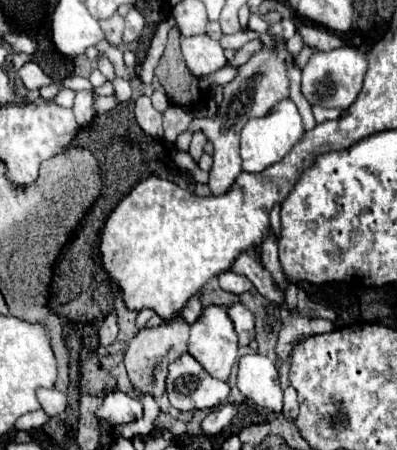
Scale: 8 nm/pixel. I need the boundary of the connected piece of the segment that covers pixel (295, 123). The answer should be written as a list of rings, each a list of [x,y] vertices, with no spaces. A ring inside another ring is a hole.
[[[283,99],[269,115],[249,119],[247,125],[241,131],[241,161],[243,171],[247,173],[261,173],[265,167],[279,163],[295,143],[299,143],[305,135],[301,115],[297,111],[297,105],[291,99]]]

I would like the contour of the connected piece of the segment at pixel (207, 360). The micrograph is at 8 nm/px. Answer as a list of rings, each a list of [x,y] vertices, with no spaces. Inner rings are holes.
[[[207,305],[201,311],[201,317],[191,323],[191,337],[189,337],[189,353],[205,367],[209,375],[215,379],[229,379],[231,367],[237,363],[237,333],[233,327],[233,321],[229,319],[229,305]]]

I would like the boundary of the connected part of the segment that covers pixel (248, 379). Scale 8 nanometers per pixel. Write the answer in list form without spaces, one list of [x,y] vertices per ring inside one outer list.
[[[251,353],[239,359],[237,373],[239,391],[265,411],[281,415],[283,409],[283,389],[279,381],[279,371],[275,361],[259,353]]]

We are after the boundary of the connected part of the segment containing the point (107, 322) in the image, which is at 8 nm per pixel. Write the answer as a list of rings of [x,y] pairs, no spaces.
[[[109,313],[103,323],[99,325],[99,341],[103,347],[111,345],[115,339],[117,339],[117,333],[119,333],[119,325],[117,325],[117,315],[115,313]]]

